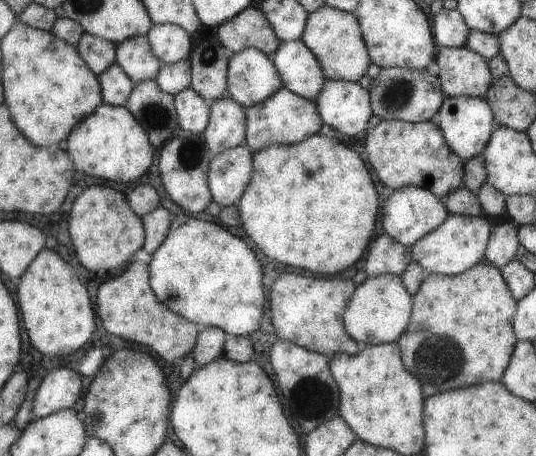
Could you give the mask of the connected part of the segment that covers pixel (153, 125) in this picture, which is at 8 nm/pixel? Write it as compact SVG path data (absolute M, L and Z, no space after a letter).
M155 80L136 83L124 106L143 127L153 147L159 149L180 132L174 95L164 92Z

